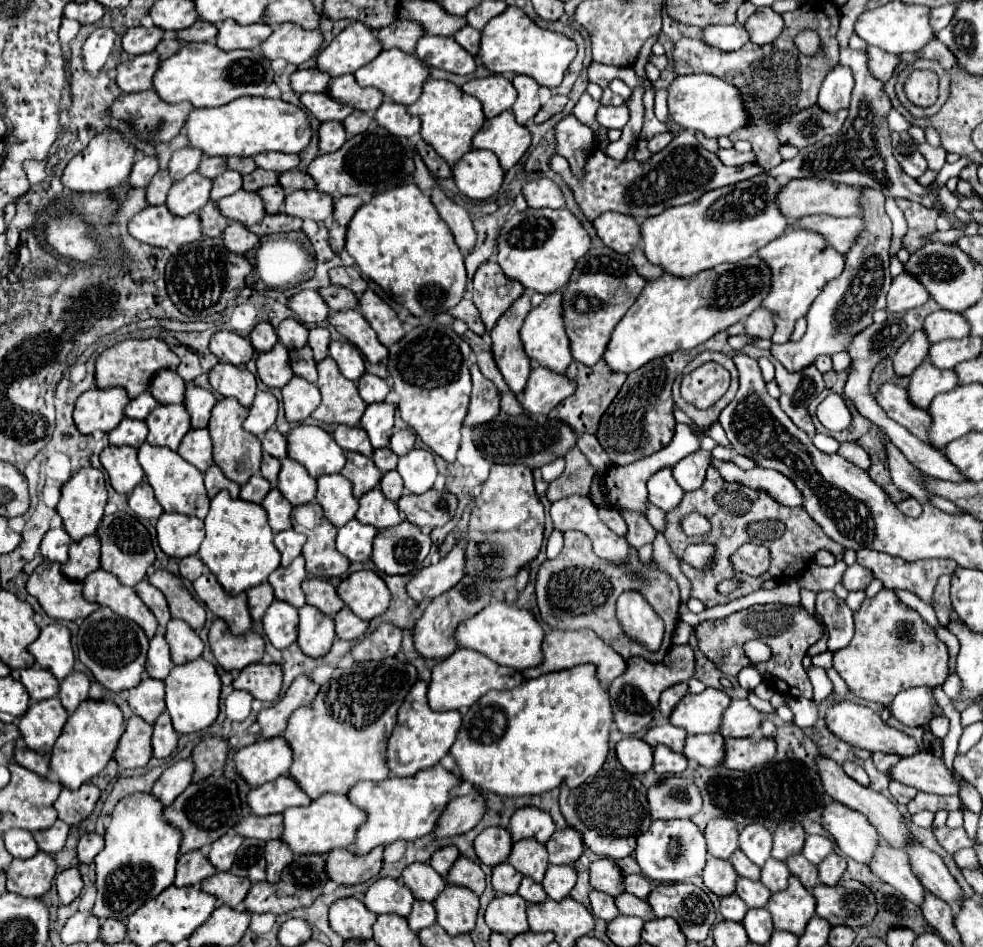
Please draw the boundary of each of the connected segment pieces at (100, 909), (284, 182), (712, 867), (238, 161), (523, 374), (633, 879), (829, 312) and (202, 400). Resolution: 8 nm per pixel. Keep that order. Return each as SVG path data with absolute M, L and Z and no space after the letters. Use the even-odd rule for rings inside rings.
M132 794L116 804L104 834L106 846L94 858L98 896L92 914L96 918L126 922L142 904L172 886L182 836L162 818L162 810L152 794Z
M290 170L290 172L282 172L278 176L278 184L286 190L286 192L292 192L292 190L312 190L314 188L314 180L306 174L306 172L298 172L298 170Z
M708 858L706 866L702 870L702 880L704 880L704 886L710 892L714 892L716 896L730 896L736 888L738 874L734 872L734 868L728 860Z
M228 158L228 170L238 170L240 174L250 174L256 170L252 158Z
M524 294L504 312L504 316L498 320L498 324L490 332L494 362L514 394L520 394L526 388L530 366L532 366L530 358L524 354L524 348L518 336L522 322L530 310L532 310L530 298L528 294Z
M630 874L630 876L624 876L624 886L626 886L626 892L638 896L638 898L648 898L650 890L652 890L652 884L646 876L642 874Z
M860 188L862 220L866 220L866 232L858 236L854 248L846 254L844 272L830 280L826 288L812 302L806 320L808 330L800 342L772 344L770 354L780 360L788 370L802 370L816 360L818 354L836 354L848 348L854 334L872 324L872 312L886 304L886 292L890 288L890 270L888 270L888 248L892 236L892 224L884 212L884 194L878 188ZM884 288L884 294L882 294Z
M188 384L184 392L184 406L192 418L192 428L206 428L210 420L210 410L214 408L216 398L210 390Z

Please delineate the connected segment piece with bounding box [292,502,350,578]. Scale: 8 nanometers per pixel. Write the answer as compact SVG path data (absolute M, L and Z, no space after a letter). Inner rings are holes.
M308 502L292 510L292 524L296 532L306 536L302 556L306 558L306 570L318 578L340 576L348 570L350 562L336 550L336 528L324 518L318 504Z

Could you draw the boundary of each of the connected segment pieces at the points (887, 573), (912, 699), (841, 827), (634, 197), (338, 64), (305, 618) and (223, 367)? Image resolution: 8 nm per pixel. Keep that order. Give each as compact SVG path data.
M862 548L856 552L856 562L864 568L868 568L876 580L880 580L884 584L884 588L890 588L890 590L896 590L896 588L902 588L902 590L908 590L908 592L914 592L918 598L922 598L924 602L932 602L932 592L934 592L934 586L936 586L936 580L942 576L942 574L950 574L954 572L956 564L954 560L942 560L942 558L930 558L930 560L916 560L916 562L906 562L902 558L894 558L890 554L882 554L882 552L876 552L876 550L868 550L868 548Z
M910 688L902 690L894 702L890 704L888 712L892 718L902 722L904 726L922 726L926 720L932 718L932 706L936 704L930 688Z
M830 802L822 812L822 828L834 836L838 848L848 858L864 864L870 862L878 846L878 832L866 816L844 804Z
M688 130L678 132L662 152L652 154L652 158L646 162L638 162L638 160L618 162L618 160L604 156L600 150L596 150L586 162L586 178L582 184L570 174L568 162L562 156L552 154L548 166L550 170L562 176L566 186L572 190L578 208L588 220L594 220L604 212L630 214L634 218L656 216L666 208L694 202L704 192L730 186L730 184L748 180L758 174L758 164L744 164L736 168L724 166L718 160L718 156L704 150L694 138L694 134Z
M348 24L320 54L318 54L318 70L330 76L354 74L364 64L372 62L382 52L374 32L362 24Z
M308 604L302 610L298 610L298 616L300 616L298 640L296 640L298 646L310 658L324 656L330 650L332 642L336 640L334 620Z
M218 362L210 370L210 384L222 396L236 398L244 408L248 408L256 396L256 378L246 366L234 366L228 362Z

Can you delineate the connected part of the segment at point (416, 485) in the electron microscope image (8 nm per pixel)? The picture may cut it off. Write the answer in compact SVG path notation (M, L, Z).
M414 448L406 456L398 458L398 468L396 468L404 480L406 492L412 494L424 494L432 488L438 470L434 464L434 456L430 450Z

